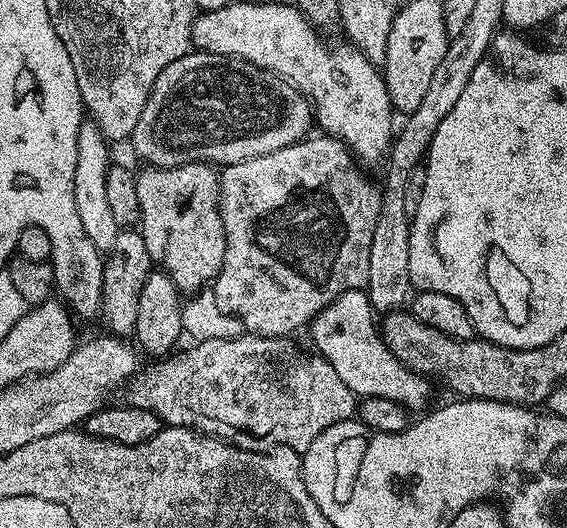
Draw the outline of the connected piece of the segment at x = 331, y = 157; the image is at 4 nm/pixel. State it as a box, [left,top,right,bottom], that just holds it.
[213,133,383,339]

